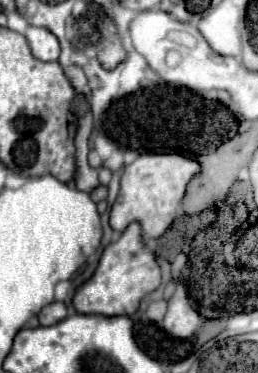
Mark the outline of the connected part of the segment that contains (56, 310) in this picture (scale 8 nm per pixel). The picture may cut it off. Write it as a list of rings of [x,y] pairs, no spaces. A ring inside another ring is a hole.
[[[51,303],[51,305],[47,305],[47,307],[43,307],[39,311],[39,323],[43,327],[55,325],[57,321],[65,319],[65,315],[67,315],[67,311],[65,311],[65,305],[63,303]]]

